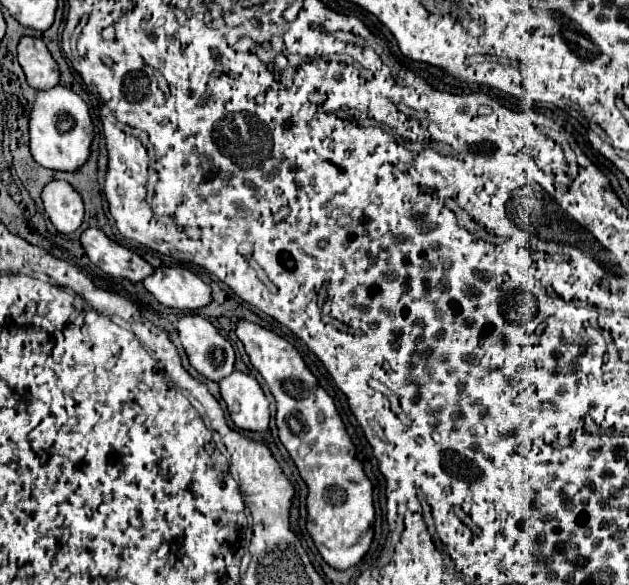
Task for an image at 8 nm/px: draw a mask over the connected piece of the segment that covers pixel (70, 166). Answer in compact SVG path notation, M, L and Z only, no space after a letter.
M54 86L46 92L38 92L30 114L30 150L40 166L58 172L76 172L90 158L92 140L94 124L88 104L76 92L64 86Z

